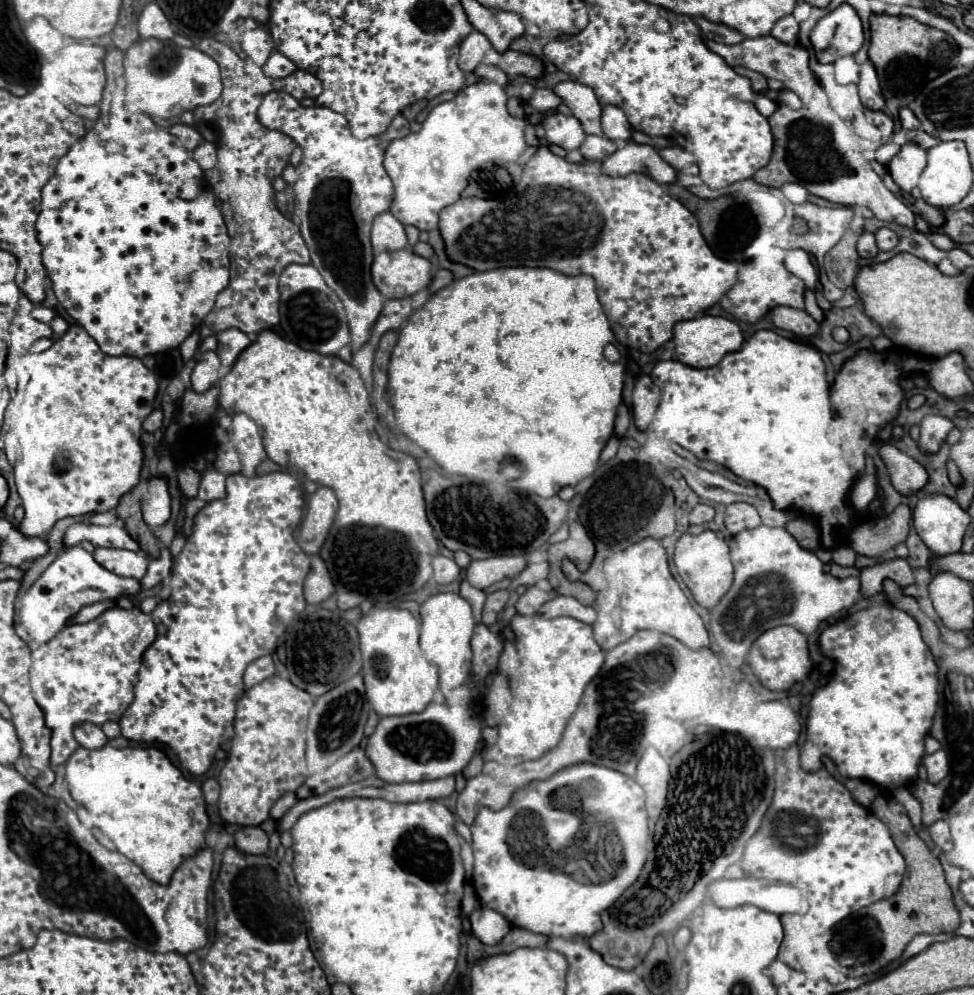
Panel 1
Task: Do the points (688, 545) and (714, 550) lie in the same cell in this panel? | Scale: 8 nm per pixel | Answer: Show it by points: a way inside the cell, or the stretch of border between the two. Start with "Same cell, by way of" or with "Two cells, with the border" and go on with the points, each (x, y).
Same cell, by way of (688, 546)

